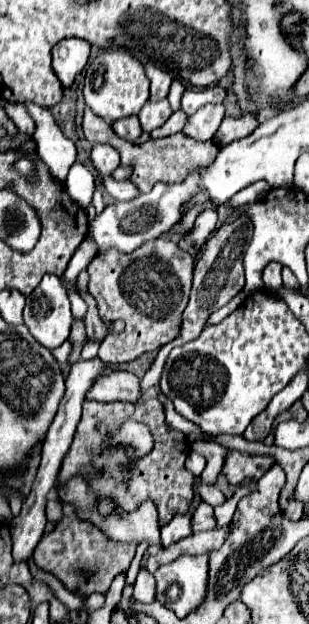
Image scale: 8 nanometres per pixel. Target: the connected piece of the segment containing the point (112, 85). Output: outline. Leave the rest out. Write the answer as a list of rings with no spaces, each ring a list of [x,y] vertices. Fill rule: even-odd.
[[[103,51],[97,55],[95,61],[87,65],[83,81],[83,97],[87,107],[91,107],[95,115],[105,119],[107,123],[113,123],[117,119],[137,115],[141,111],[141,107],[149,99],[149,79],[137,57],[125,51]]]

